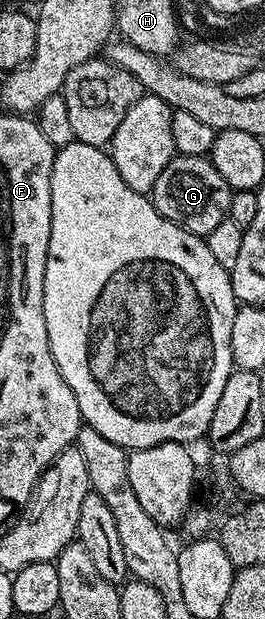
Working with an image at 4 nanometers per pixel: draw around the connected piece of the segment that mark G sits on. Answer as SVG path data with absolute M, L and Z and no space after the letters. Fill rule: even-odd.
M178 154L160 172L152 191L152 201L162 215L182 226L188 232L205 236L217 228L221 222L227 221L230 213L230 195L232 191L228 180L216 172L209 157L184 156Z

